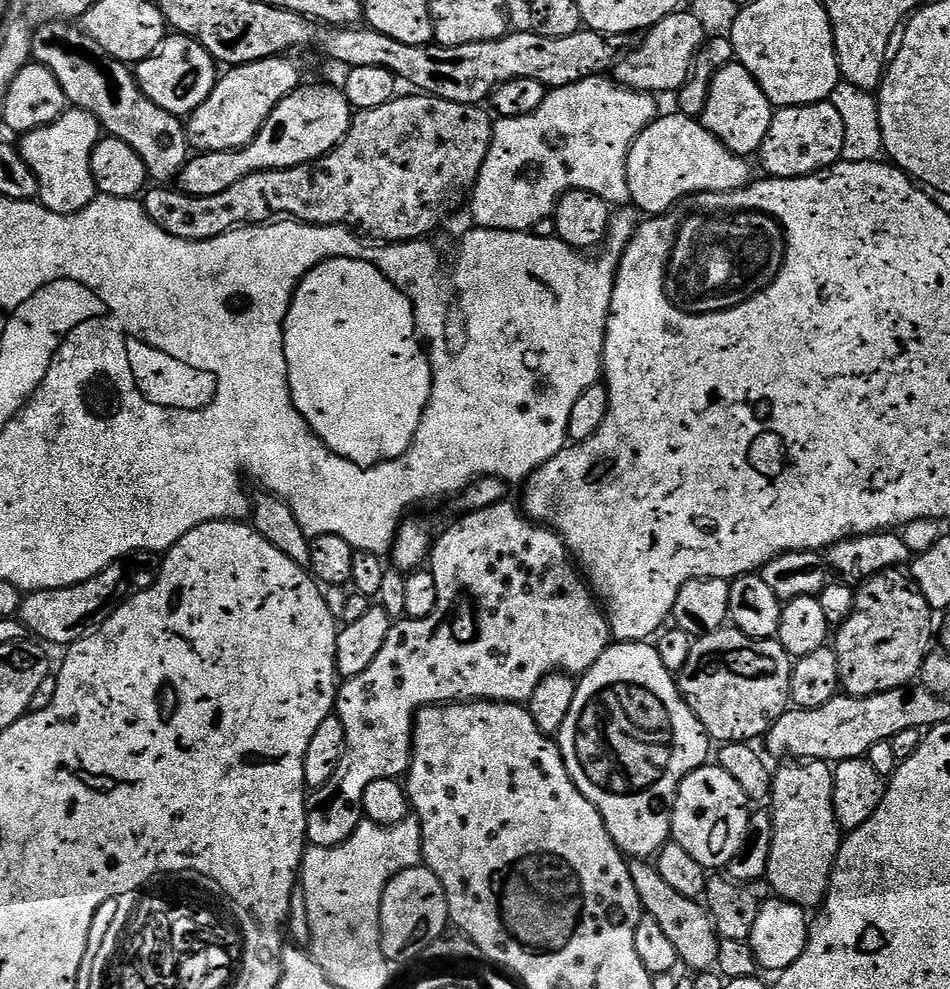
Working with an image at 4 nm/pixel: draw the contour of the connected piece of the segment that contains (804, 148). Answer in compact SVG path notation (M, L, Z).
M829 102L776 108L770 130L766 130L766 138L762 138L758 153L758 161L764 167L763 175L768 178L802 178L831 169L832 165L841 163L844 137L842 117Z

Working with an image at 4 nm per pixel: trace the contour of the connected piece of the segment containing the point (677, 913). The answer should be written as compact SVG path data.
M634 858L629 861L628 869L643 911L657 919L658 926L673 943L679 961L694 969L694 972L711 971L719 963L720 938L708 910L699 901L688 899L671 889L658 874L655 865Z

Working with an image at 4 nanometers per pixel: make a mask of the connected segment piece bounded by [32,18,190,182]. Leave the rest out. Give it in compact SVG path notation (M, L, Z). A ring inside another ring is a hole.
M55 18L47 19L46 22L44 26L35 29L32 60L55 74L71 107L94 114L107 135L126 142L126 146L130 146L130 150L142 158L153 181L175 181L190 158L185 121L162 110L162 106L154 106L154 102L142 94L135 71L120 59L107 54L77 23Z

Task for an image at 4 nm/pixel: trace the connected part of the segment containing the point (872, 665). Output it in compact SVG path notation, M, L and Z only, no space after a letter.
M907 571L883 572L865 580L856 588L856 601L850 618L846 618L846 622L839 625L834 632L841 689L850 696L873 696L895 688L909 687L919 677L922 662L933 647L932 616L934 609L926 602Z

